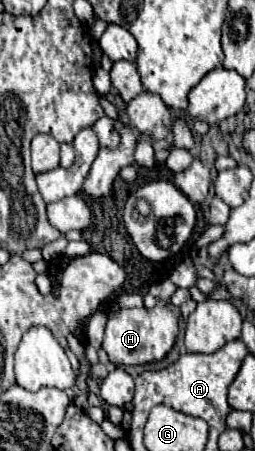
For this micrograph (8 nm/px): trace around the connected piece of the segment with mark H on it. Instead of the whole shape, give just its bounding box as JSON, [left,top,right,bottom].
[103,303,177,365]

